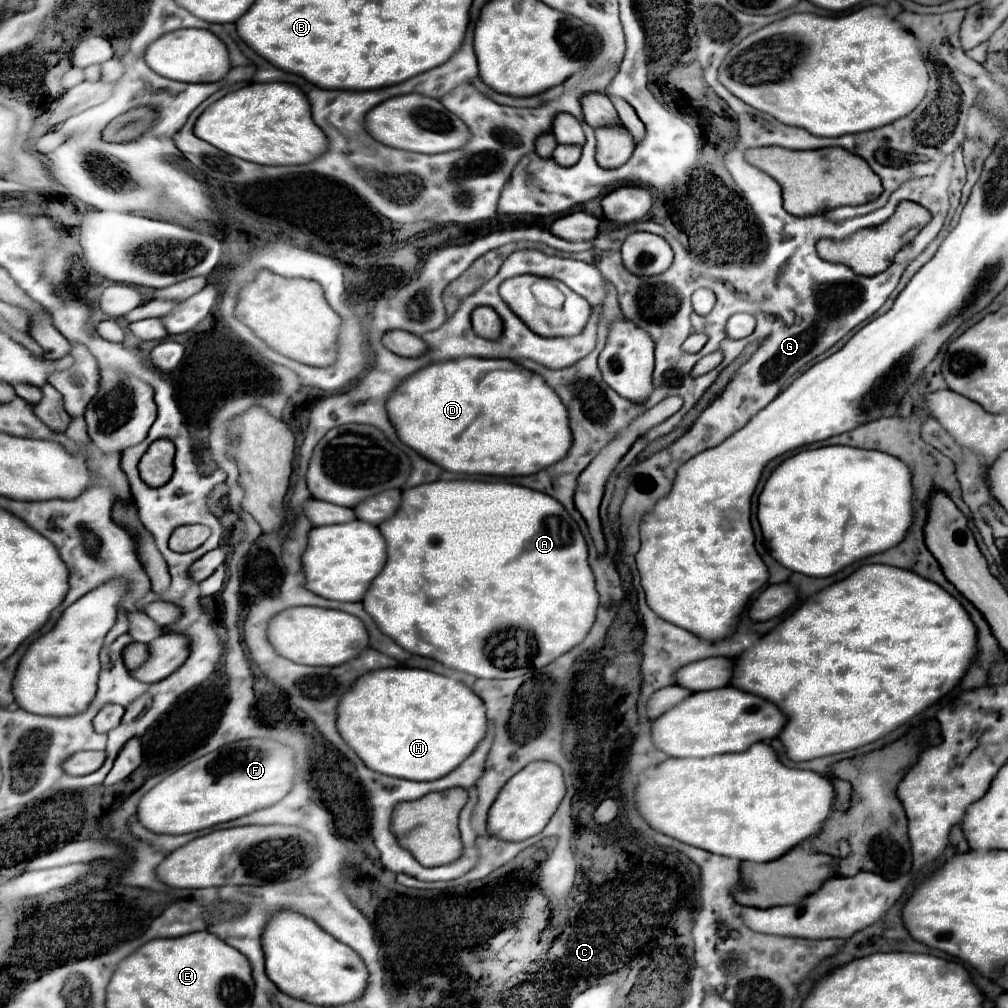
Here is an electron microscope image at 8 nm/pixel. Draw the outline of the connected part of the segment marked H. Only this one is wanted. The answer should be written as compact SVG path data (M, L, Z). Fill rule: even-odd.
M383 668L365 674L343 694L337 718L341 738L365 762L367 768L405 780L435 780L449 774L467 758L485 736L487 718L481 698L465 684L421 668Z

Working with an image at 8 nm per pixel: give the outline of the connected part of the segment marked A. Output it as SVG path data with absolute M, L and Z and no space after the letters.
M439 480L429 484L419 484L403 490L403 498L395 516L379 524L379 530L387 542L387 564L381 574L371 582L361 604L365 612L375 620L377 628L395 640L401 648L411 654L433 658L447 668L473 674L477 678L515 678L529 670L543 668L551 664L561 654L577 646L595 622L595 610L599 604L599 594L595 590L593 572L587 564L587 544L577 522L567 514L567 510L551 496L507 482L481 482L481 480Z

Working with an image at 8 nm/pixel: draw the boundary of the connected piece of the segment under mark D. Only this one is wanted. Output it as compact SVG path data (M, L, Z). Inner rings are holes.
M459 358L459 360L451 360L451 362L433 362L431 366L425 366L423 370L417 370L415 374L411 374L411 378L405 378L397 388L395 394L391 394L391 398L387 400L387 414L391 424L395 426L395 432L399 436L399 440L413 448L415 452L419 452L423 458L427 458L429 462L435 462L437 466L441 466L443 470L449 472L459 472L459 474L489 474L489 476L527 476L527 474L535 474L551 464L555 464L557 460L561 460L569 446L571 446L571 430L569 430L569 422L567 422L567 408L563 406L563 402L559 402L559 396L543 382L543 378L539 378L537 374L531 374L527 368L511 362L511 360L487 360L487 358Z

